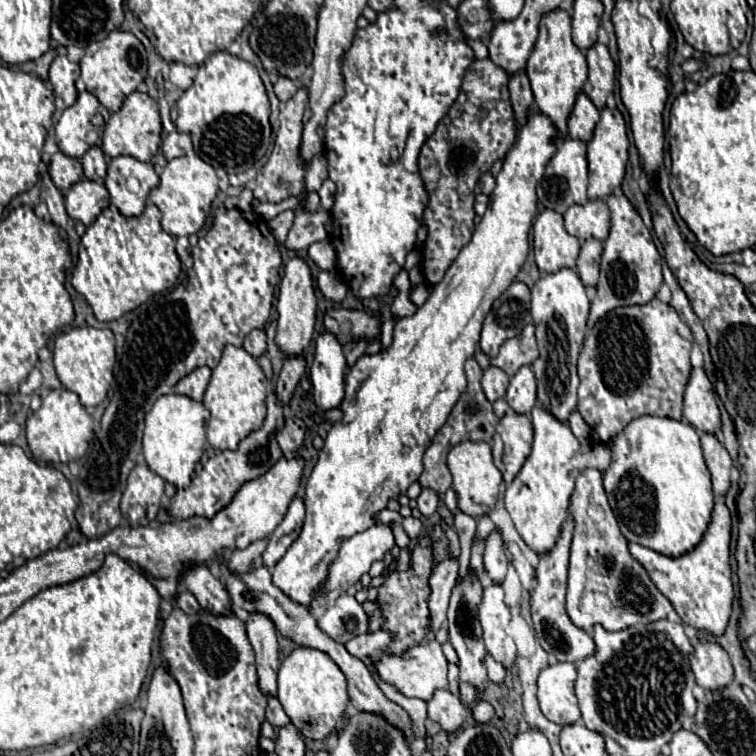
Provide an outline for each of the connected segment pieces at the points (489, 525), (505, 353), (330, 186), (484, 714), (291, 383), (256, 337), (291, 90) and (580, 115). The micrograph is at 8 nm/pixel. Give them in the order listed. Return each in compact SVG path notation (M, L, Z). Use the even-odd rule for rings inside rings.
M484 515L477 520L477 528L474 537L486 538L495 526L488 515Z
M529 324L521 332L521 336L511 338L501 346L499 356L493 358L491 364L505 370L507 376L515 376L515 372L521 366L529 366L537 356L539 352L537 352L537 342L535 342L535 326Z
M325 180L323 186L319 188L319 196L321 196L321 206L325 210L333 208L333 196L335 196L335 184L331 180Z
M479 700L479 702L473 706L471 712L473 712L473 718L475 718L477 724L487 724L487 722L491 722L491 718L495 716L493 706L491 706L489 702L485 702L485 700Z
M285 356L283 358L283 370L279 374L277 390L275 390L275 394L283 406L289 404L289 398L291 398L295 386L299 384L303 372L305 372L305 358L303 356Z
M253 330L251 334L247 334L243 348L245 348L253 358L263 356L265 350L267 350L267 344L265 344L265 332L263 332L263 330Z
M283 76L277 78L277 82L275 82L275 94L277 94L277 98L279 98L281 102L287 102L295 92L297 92L297 86L295 86L293 80L283 78Z
M579 94L575 108L571 112L571 118L569 118L569 136L573 140L587 142L591 140L597 122L599 122L599 110L585 94Z

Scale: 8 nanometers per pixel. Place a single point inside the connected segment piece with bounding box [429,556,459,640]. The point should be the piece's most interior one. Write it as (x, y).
(443, 579)

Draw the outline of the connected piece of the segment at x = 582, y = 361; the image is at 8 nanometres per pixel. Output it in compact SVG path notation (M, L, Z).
M657 298L651 300L645 306L623 306L623 308L611 310L607 316L603 316L595 324L595 330L589 332L589 336L585 338L585 346L583 346L581 356L579 356L579 378L581 378L581 384L579 384L579 414L583 416L583 420L589 426L591 442L593 444L609 444L631 420L635 420L639 416L647 416L647 414L649 416L665 416L665 418L673 418L673 420L683 420L683 392L685 392L685 386L687 386L689 374L691 374L691 360L689 360L691 344L693 344L693 334L691 334L689 326L681 320L681 316L669 304L665 304Z

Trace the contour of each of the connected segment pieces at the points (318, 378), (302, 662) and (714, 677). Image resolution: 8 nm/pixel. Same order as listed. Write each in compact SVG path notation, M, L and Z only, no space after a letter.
M323 332L317 340L317 352L315 352L315 360L311 366L311 382L315 388L313 396L315 396L315 404L321 414L341 406L341 400L345 396L345 368L347 364L345 364L341 344L335 340L335 336L331 336L329 332Z
M315 648L293 650L281 662L277 684L277 698L283 704L285 714L291 718L291 724L311 740L323 740L327 734L331 734L349 704L347 678L325 652Z
M699 642L689 660L703 690L721 690L733 682L731 660L717 642Z

